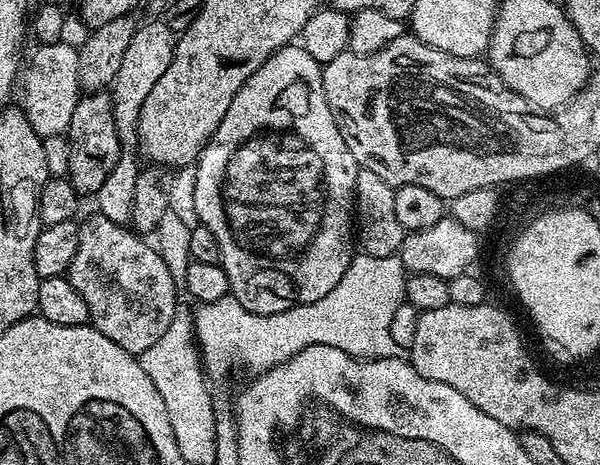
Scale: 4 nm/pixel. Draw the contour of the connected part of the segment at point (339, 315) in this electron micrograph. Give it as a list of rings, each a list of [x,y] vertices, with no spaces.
[[[353,255],[346,274],[342,274],[342,282],[326,294],[326,298],[318,298],[318,302],[310,302],[302,306],[294,306],[290,310],[282,310],[278,314],[254,314],[242,306],[231,294],[218,298],[218,302],[200,304],[194,312],[194,329],[198,347],[202,353],[202,363],[213,377],[224,376],[231,370],[232,364],[241,364],[249,368],[249,373],[269,372],[274,366],[286,364],[288,359],[306,346],[334,346],[351,356],[362,360],[378,358],[403,357],[406,349],[398,346],[394,338],[390,338],[390,321],[394,318],[394,310],[405,303],[404,281],[406,273],[399,255],[366,256]]]

